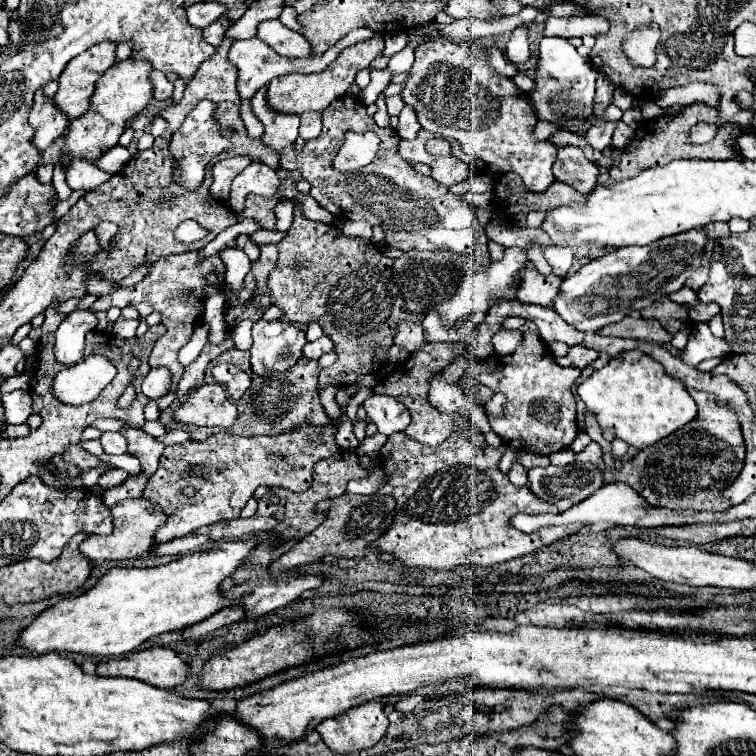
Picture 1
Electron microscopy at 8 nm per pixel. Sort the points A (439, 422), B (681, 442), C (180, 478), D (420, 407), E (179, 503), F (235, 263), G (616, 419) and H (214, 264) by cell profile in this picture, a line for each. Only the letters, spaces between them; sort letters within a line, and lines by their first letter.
A D
B
C E
F
G
H

